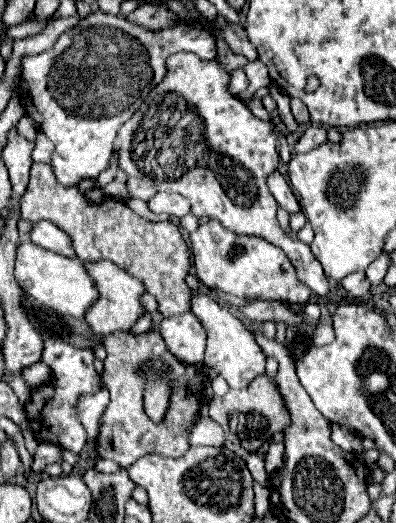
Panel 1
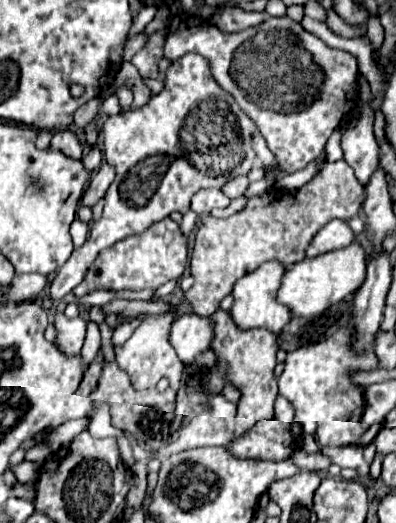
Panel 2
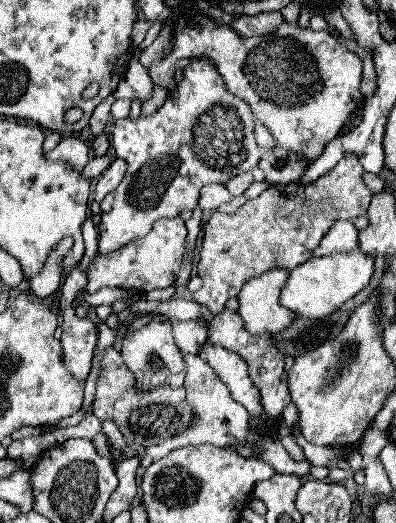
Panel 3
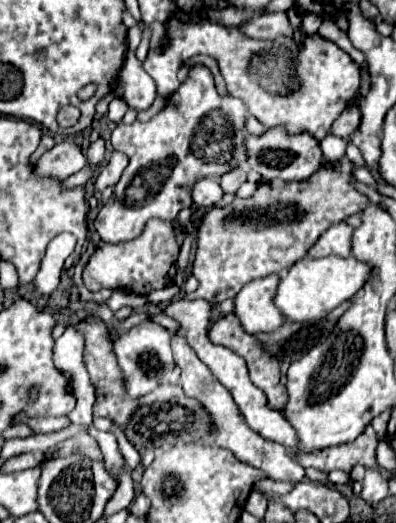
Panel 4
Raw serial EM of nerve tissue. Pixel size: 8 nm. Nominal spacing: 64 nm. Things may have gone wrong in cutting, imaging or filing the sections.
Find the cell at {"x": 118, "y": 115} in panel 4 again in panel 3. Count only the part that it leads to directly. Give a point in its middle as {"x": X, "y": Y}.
{"x": 121, "y": 108}

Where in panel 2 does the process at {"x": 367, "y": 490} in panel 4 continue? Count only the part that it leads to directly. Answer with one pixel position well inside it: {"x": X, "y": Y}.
{"x": 393, "y": 473}

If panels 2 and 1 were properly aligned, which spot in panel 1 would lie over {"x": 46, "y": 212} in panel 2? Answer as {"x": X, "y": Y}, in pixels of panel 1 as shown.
{"x": 337, "y": 213}

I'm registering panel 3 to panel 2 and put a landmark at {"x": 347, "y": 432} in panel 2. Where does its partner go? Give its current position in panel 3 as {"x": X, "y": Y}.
{"x": 335, "y": 431}

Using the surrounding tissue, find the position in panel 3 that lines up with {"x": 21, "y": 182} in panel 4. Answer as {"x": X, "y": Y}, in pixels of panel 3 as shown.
{"x": 21, "y": 182}

